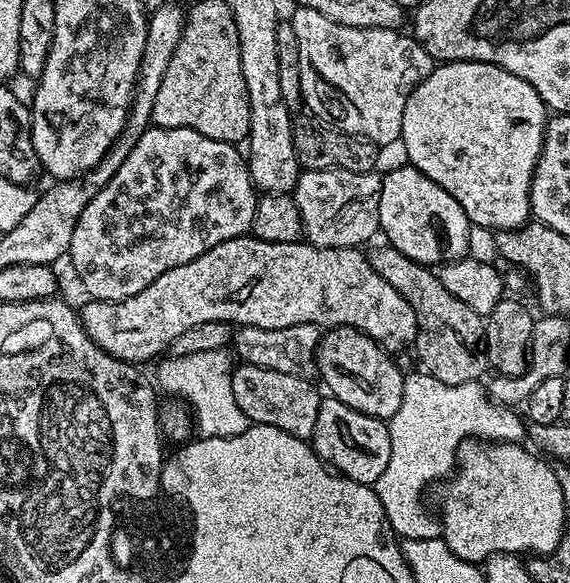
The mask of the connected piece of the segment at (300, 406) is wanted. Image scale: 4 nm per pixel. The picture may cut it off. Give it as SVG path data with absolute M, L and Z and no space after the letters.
M239 363L232 374L232 394L236 398L236 406L244 410L244 414L255 424L276 426L296 438L309 441L314 434L316 414L320 414L320 402L323 397L314 389L315 385L303 376L296 374L280 374L280 370L264 370L264 366L252 366Z

